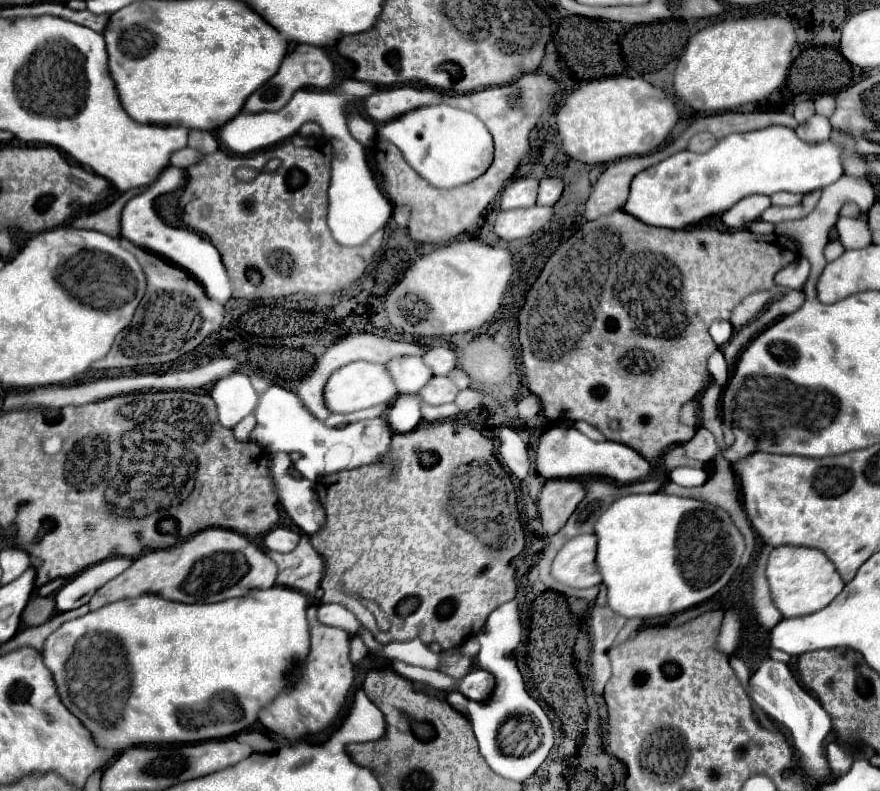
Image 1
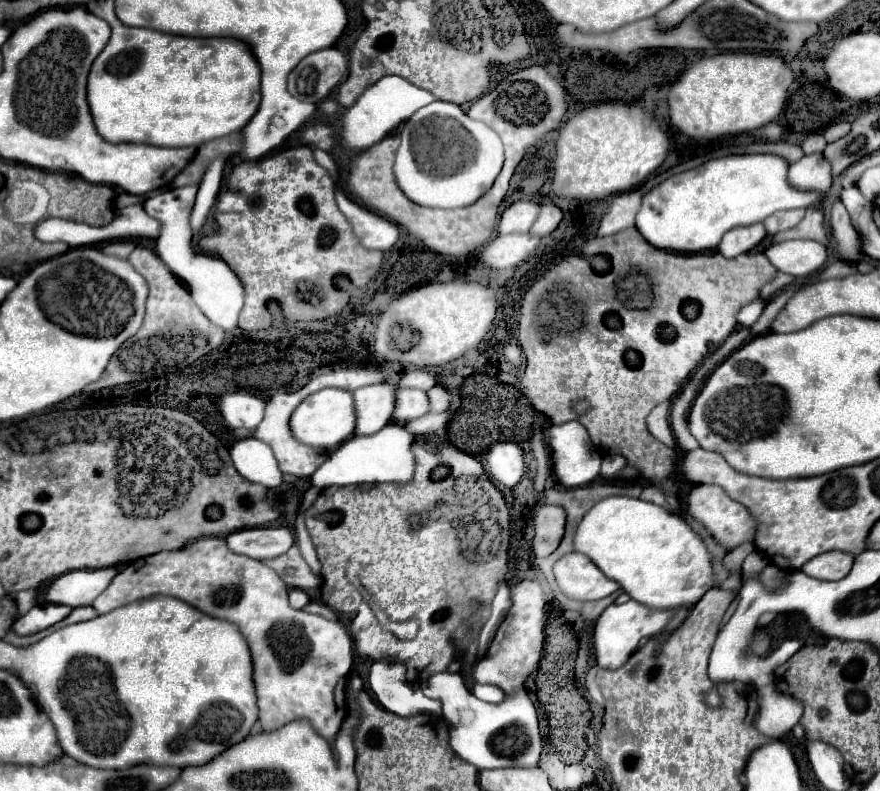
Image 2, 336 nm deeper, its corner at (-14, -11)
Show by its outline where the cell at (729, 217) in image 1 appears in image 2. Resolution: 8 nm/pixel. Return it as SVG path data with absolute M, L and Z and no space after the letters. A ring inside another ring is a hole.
M762 223L730 229L730 233L726 233L722 237L718 251L724 257L736 257L736 255L742 255L742 253L754 249L764 237L766 237L766 227Z

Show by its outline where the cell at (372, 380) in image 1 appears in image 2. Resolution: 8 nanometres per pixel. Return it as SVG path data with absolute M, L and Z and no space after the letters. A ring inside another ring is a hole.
M322 389L310 397L306 397L290 419L292 433L298 441L334 451L342 441L354 435L354 395L346 389Z

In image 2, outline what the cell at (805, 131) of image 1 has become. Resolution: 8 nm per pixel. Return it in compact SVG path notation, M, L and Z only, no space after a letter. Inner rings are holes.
M822 153L804 155L800 161L790 165L788 181L798 189L828 191L832 185L830 163L822 157Z

